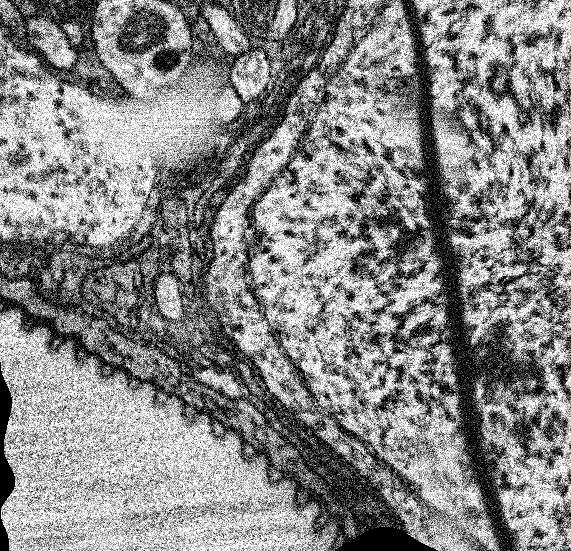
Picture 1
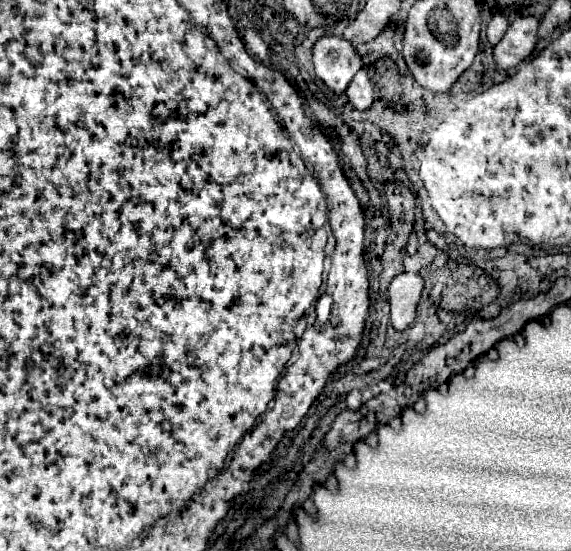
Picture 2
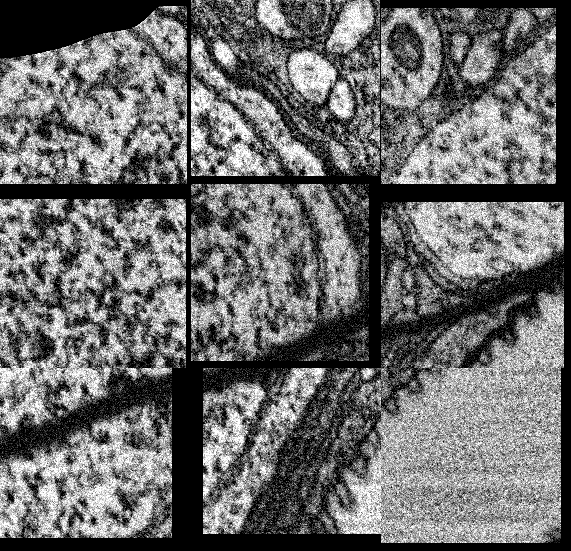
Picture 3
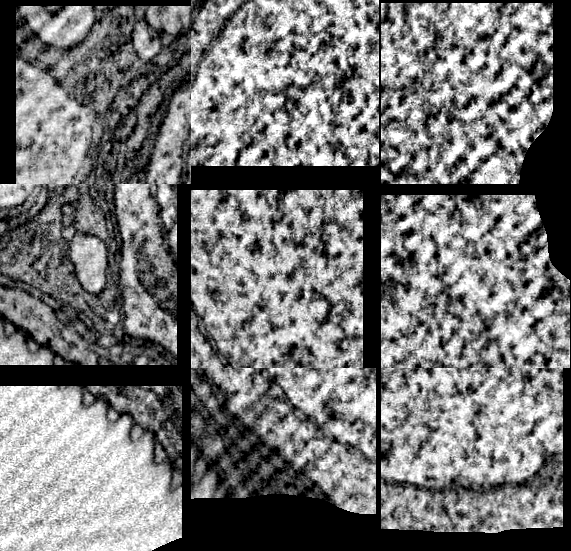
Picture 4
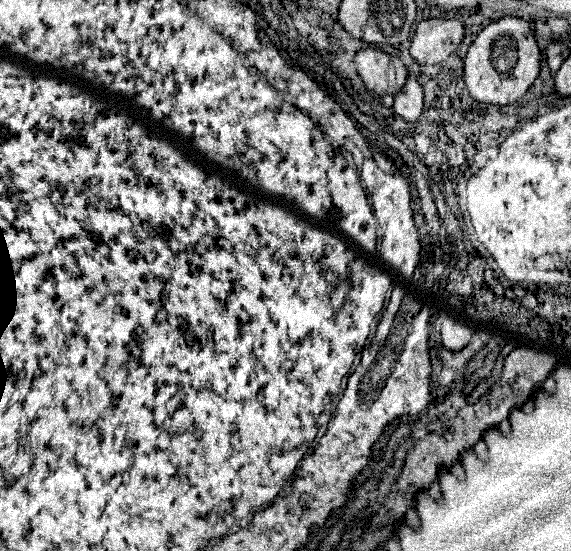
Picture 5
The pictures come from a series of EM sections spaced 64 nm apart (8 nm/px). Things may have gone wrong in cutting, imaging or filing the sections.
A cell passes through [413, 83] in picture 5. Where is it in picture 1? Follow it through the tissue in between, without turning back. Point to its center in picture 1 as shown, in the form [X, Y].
[228, 107]

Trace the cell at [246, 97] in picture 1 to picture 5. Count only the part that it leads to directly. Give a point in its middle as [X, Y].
[384, 75]

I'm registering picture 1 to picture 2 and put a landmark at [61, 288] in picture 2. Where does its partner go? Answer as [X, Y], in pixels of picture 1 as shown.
[485, 298]

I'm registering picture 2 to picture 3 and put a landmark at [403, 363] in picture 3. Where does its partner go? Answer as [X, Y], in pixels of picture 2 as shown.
[413, 365]

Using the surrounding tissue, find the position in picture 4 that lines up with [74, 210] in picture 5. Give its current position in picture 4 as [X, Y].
[473, 162]

